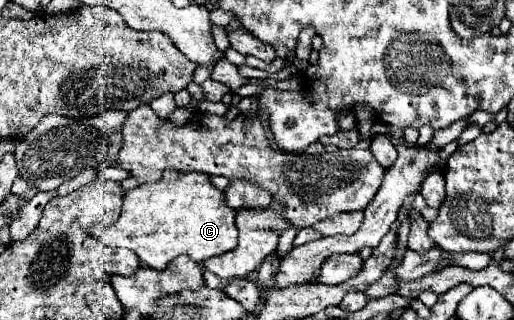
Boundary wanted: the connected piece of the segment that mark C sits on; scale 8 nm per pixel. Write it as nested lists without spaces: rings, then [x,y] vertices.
[[[166,169],[160,181],[144,183],[124,193],[122,213],[114,225],[106,229],[90,227],[88,233],[110,247],[134,251],[142,265],[160,271],[178,255],[188,255],[202,263],[234,249],[238,237],[234,215],[236,211],[224,203],[222,191],[210,183],[208,175]]]

